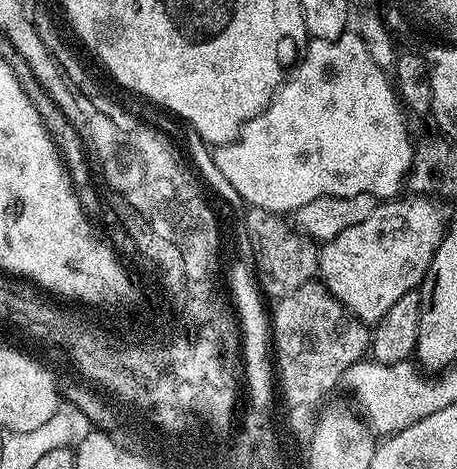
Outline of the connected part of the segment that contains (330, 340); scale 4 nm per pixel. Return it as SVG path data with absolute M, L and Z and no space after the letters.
M313 280L307 282L306 284L302 284L302 288L298 288L298 292L294 292L290 296L286 296L285 298L279 299L275 303L276 311L271 311L270 314L270 342L274 347L274 366L278 371L278 390L279 393L284 393L284 398L289 402L292 406L297 406L298 411L304 412L307 411L311 404L314 403L316 398L321 398L322 396L329 396L333 393L332 389L337 385L338 387L341 385L342 379L346 371L358 361L361 361L369 353L370 350L370 330L367 325L363 322L359 322L353 314L345 308L344 305L341 304L339 300L336 299L333 294L324 286L323 282L319 280Z

